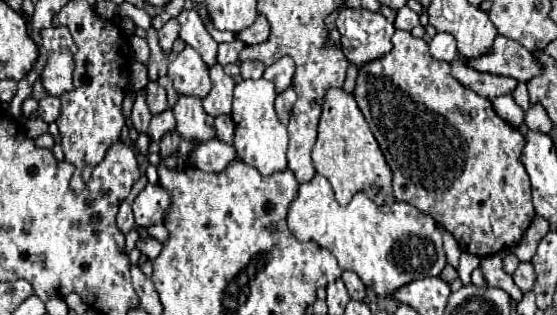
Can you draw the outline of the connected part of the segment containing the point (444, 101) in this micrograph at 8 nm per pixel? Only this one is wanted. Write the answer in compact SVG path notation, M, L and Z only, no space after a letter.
M397 30L391 38L393 42L393 50L389 54L385 54L383 58L377 58L369 64L365 64L363 68L359 68L359 76L357 76L357 88L353 92L373 136L377 138L383 154L385 154L385 160L387 164L391 166L391 172L393 172L393 194L395 194L395 200L399 202L407 202L411 206L415 206L417 210L421 210L423 214L435 218L439 224L443 224L453 236L455 240L459 242L459 248L463 252L469 252L469 254L475 254L475 256L493 256L505 248L513 248L519 244L519 240L523 238L523 234L527 232L529 224L533 222L535 218L535 210L533 210L533 202L531 202L531 186L529 186L529 176L525 174L525 166L521 166L521 150L525 146L525 138L523 134L509 126L503 118L499 118L491 106L491 100L487 98L481 98L477 92L461 86L453 76L451 76L451 66L449 62L443 62L443 60L433 60L431 54L429 54L429 44L423 40L423 38L415 38L411 36L409 32L405 30Z

